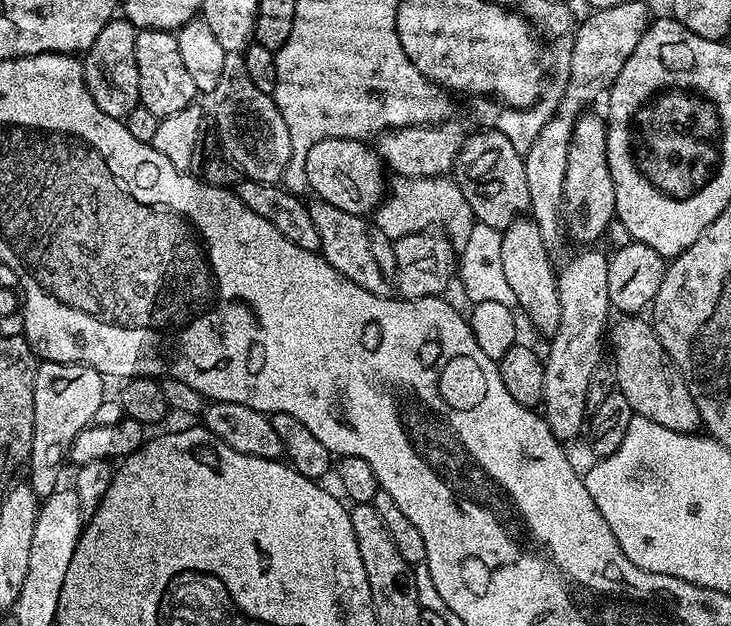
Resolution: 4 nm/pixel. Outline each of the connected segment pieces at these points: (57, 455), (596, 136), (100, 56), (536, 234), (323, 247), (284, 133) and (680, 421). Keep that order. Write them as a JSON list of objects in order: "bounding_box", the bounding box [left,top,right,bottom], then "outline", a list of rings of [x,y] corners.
[{"bounding_box":[26,360,106,498],"outline":[[[46,360],[37,367],[34,382],[34,442],[30,446],[30,458],[26,465],[26,483],[31,486],[36,496],[41,498],[49,496],[51,492],[61,487],[60,471],[69,459],[74,440],[85,427],[93,423],[98,406],[106,399],[104,384],[105,377],[101,376],[98,370],[85,364]]]},{"bounding_box":[562,110,616,246],"outline":[[[592,110],[585,111],[576,120],[576,125],[570,138],[570,154],[566,154],[566,182],[564,183],[564,206],[562,220],[566,225],[569,237],[577,240],[577,245],[592,246],[596,239],[607,230],[616,220],[616,199],[614,198],[614,178],[610,178],[610,166],[608,165],[608,151],[606,150],[606,138],[608,137],[608,125],[603,115],[595,116]]]},{"bounding_box":[82,18,140,120],"outline":[[[113,18],[106,26],[102,26],[102,34],[98,34],[98,38],[94,38],[94,42],[82,56],[84,81],[90,90],[90,98],[94,98],[94,102],[98,102],[98,110],[102,110],[102,114],[110,114],[116,120],[123,120],[126,114],[130,114],[130,110],[134,110],[140,104],[138,58],[134,54],[137,31],[129,20]]]},{"bounding_box":[500,218,562,338],"outline":[[[517,218],[500,233],[502,238],[502,267],[508,285],[514,290],[519,311],[528,315],[528,320],[544,335],[550,338],[558,330],[558,318],[562,306],[558,306],[559,288],[556,287],[557,269],[552,268],[548,244],[542,238],[542,230],[530,218]]]},{"bounding_box":[308,198,398,297],"outline":[[[316,198],[308,204],[310,218],[314,218],[314,226],[320,239],[319,253],[338,274],[350,278],[362,290],[370,290],[375,296],[391,297],[396,283],[398,265],[392,249],[393,241],[382,234],[371,219],[338,210],[338,206],[330,206],[330,202]]]},{"bounding_box":[210,52,290,184],"outline":[[[226,52],[226,63],[218,86],[210,93],[212,112],[216,115],[215,135],[224,147],[223,155],[231,160],[247,179],[280,184],[287,162],[290,161],[290,130],[278,110],[275,99],[269,93],[254,86],[250,74],[246,74],[246,62],[239,52]]]},{"bounding_box":[606,314,700,433],"outline":[[[624,314],[619,319],[620,321],[616,325],[613,323],[606,332],[606,344],[610,349],[610,356],[612,352],[611,363],[616,371],[616,388],[626,398],[626,402],[630,402],[635,415],[650,418],[650,422],[658,422],[658,426],[666,426],[668,430],[695,433],[700,424],[698,406],[694,406],[694,398],[690,398],[687,380],[678,370],[678,366],[674,366],[670,354],[666,354],[662,342],[658,342],[651,323],[636,314]]]}]

